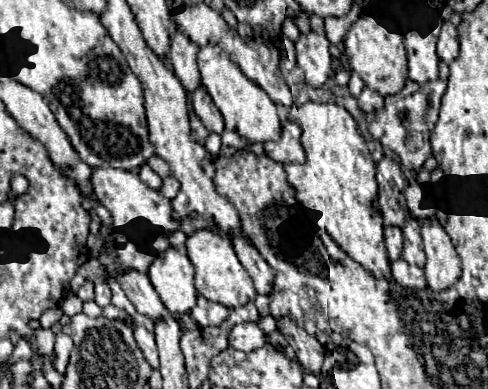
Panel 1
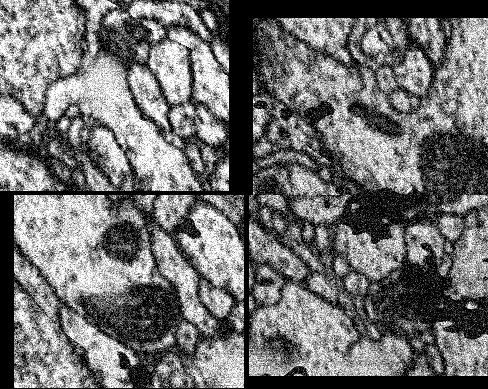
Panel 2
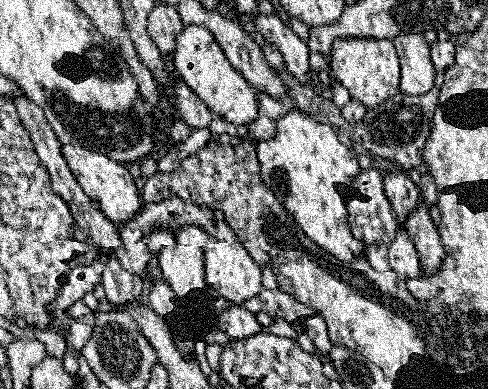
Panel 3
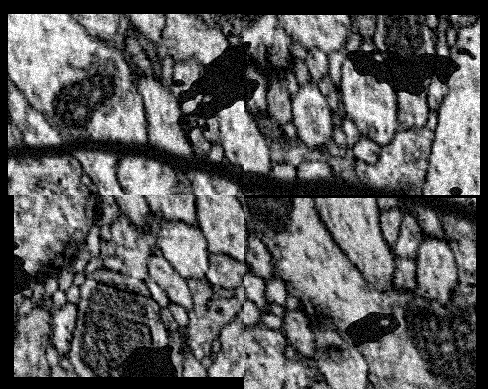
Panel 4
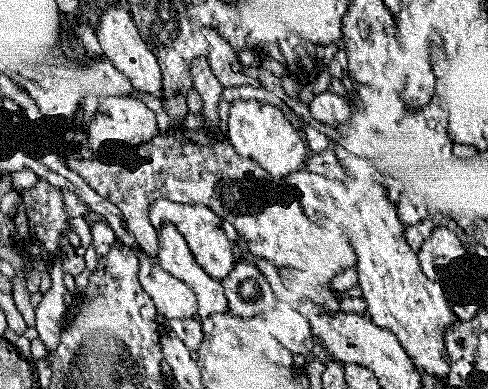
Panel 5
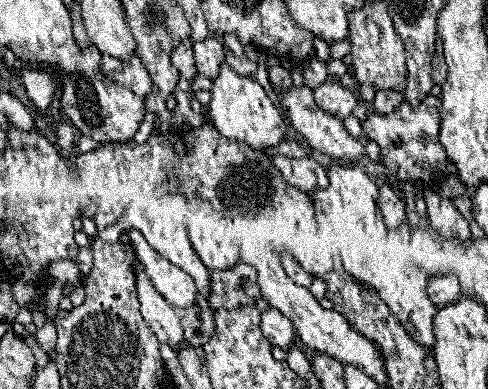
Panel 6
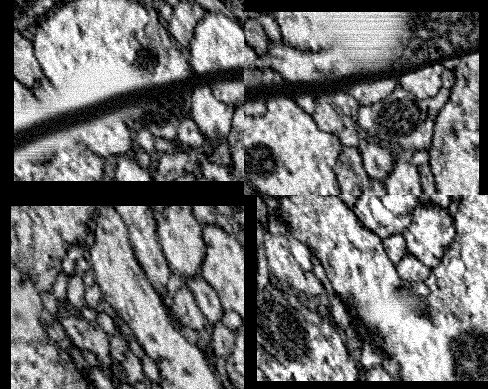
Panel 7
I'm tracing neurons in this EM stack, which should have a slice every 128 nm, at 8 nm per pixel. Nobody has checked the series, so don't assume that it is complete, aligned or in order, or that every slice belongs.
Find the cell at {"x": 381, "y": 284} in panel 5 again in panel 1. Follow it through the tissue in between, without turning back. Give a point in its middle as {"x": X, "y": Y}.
{"x": 330, "y": 163}

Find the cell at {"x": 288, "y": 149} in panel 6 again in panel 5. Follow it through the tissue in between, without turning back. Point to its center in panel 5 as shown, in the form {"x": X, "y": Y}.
{"x": 326, "y": 164}

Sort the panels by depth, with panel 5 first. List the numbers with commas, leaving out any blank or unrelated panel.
5, 6, 4, 1, 3, 2, 7

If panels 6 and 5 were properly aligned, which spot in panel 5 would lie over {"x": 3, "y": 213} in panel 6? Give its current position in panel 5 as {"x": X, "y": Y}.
{"x": 2, "y": 228}

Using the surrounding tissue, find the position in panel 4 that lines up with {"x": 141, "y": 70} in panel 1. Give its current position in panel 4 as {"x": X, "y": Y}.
{"x": 144, "y": 90}

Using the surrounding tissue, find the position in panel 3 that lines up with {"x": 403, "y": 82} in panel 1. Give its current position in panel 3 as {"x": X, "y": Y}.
{"x": 394, "y": 92}

